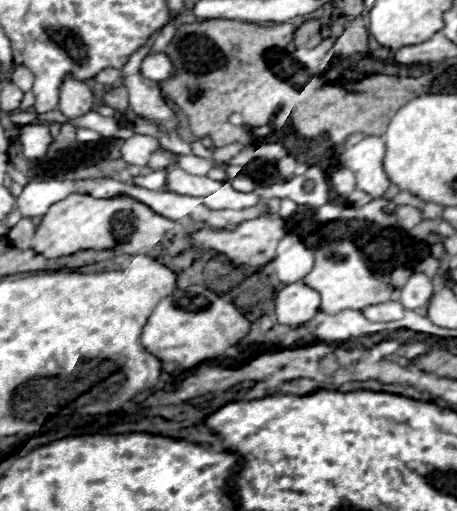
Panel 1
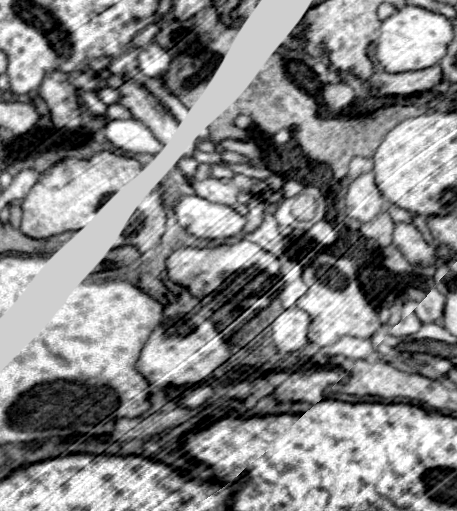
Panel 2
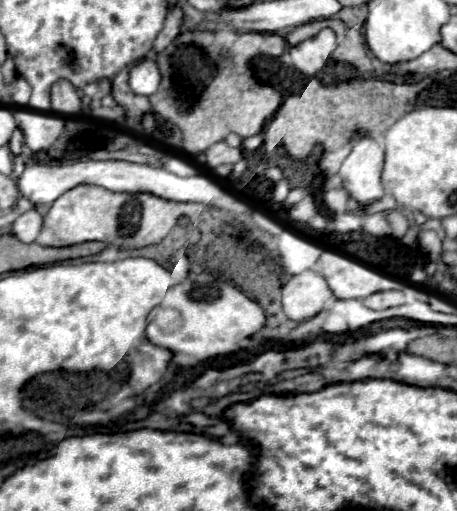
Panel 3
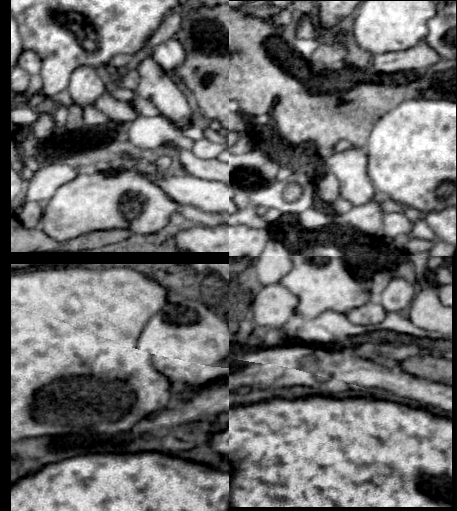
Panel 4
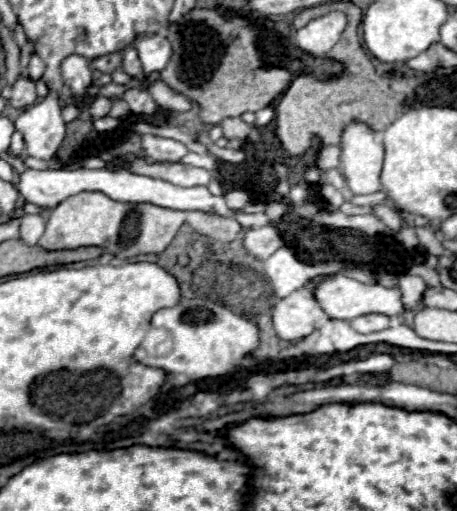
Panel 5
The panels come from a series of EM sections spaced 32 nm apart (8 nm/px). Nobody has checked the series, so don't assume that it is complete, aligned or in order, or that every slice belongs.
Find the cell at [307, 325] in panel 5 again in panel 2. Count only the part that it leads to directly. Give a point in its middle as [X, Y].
[290, 333]

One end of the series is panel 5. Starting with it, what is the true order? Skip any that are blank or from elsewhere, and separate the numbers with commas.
5, 3, 1, 4, 2

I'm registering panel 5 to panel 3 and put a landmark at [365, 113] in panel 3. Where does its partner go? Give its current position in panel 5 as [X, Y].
[363, 111]

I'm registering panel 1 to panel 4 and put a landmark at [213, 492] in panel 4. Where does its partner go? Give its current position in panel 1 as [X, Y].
[202, 472]

